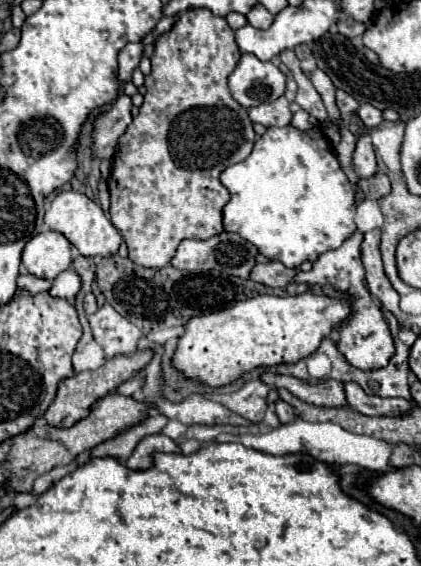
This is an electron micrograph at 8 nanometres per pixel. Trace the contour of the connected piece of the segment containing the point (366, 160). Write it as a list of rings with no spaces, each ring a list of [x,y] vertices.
[[[369,134],[359,136],[353,162],[355,162],[355,170],[357,170],[357,174],[361,178],[371,178],[371,176],[375,176],[379,172],[377,160],[375,160],[375,150],[373,150]]]

